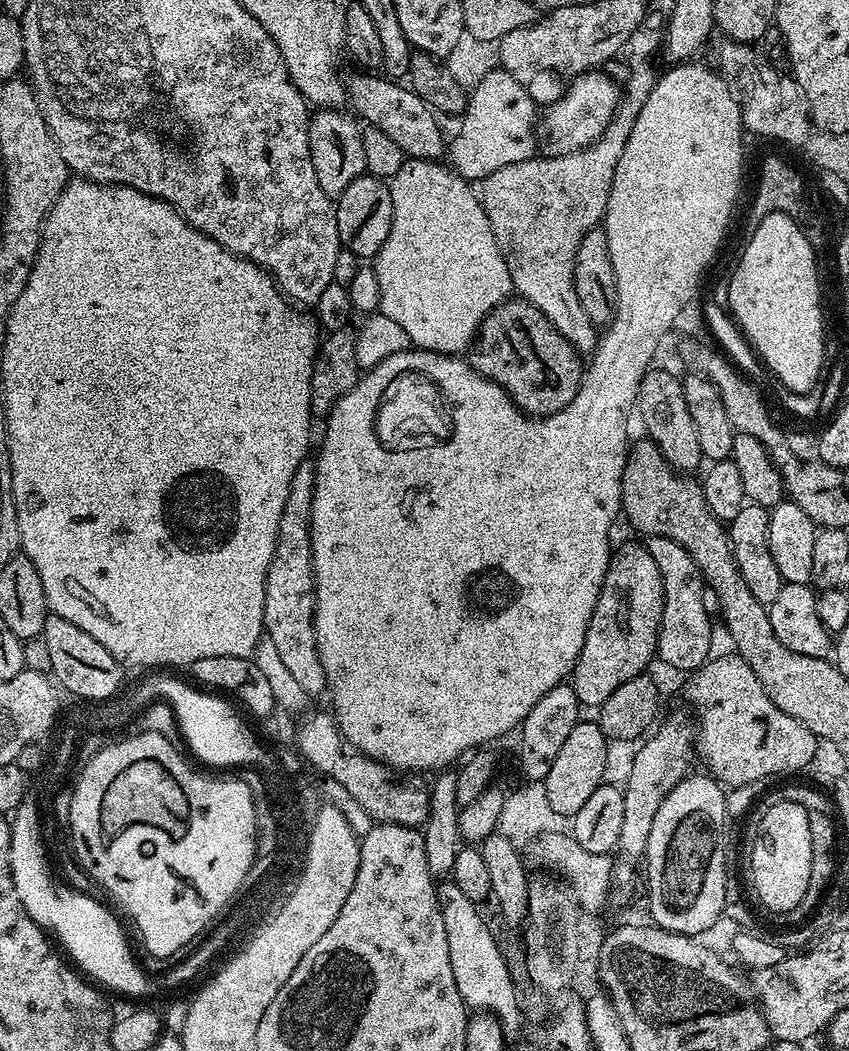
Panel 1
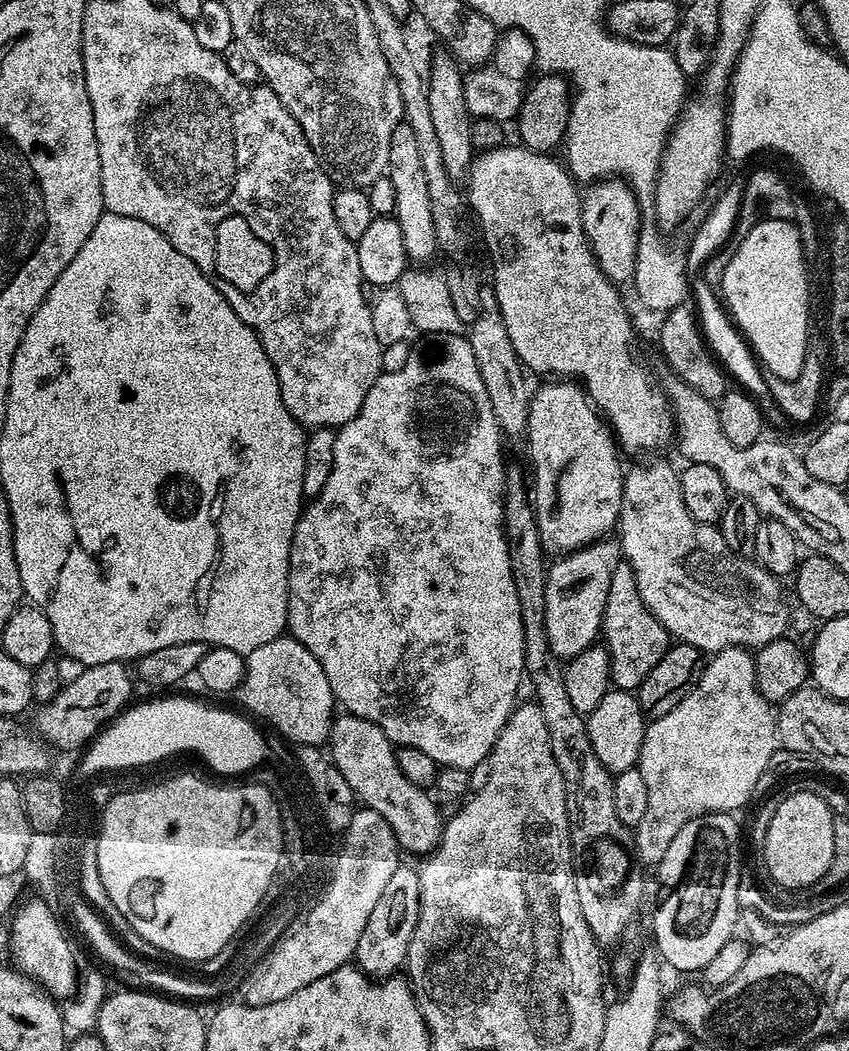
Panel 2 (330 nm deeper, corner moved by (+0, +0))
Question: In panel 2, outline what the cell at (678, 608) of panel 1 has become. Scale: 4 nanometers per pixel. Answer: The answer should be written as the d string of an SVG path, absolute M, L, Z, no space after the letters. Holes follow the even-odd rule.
M618 574L610 582L610 594L604 611L602 644L608 649L611 664L611 683L620 690L636 690L646 674L662 662L670 647L670 637L662 622L654 618L651 612L640 603L640 594L636 590L636 578L631 574ZM620 596L628 605L625 616L620 613Z

